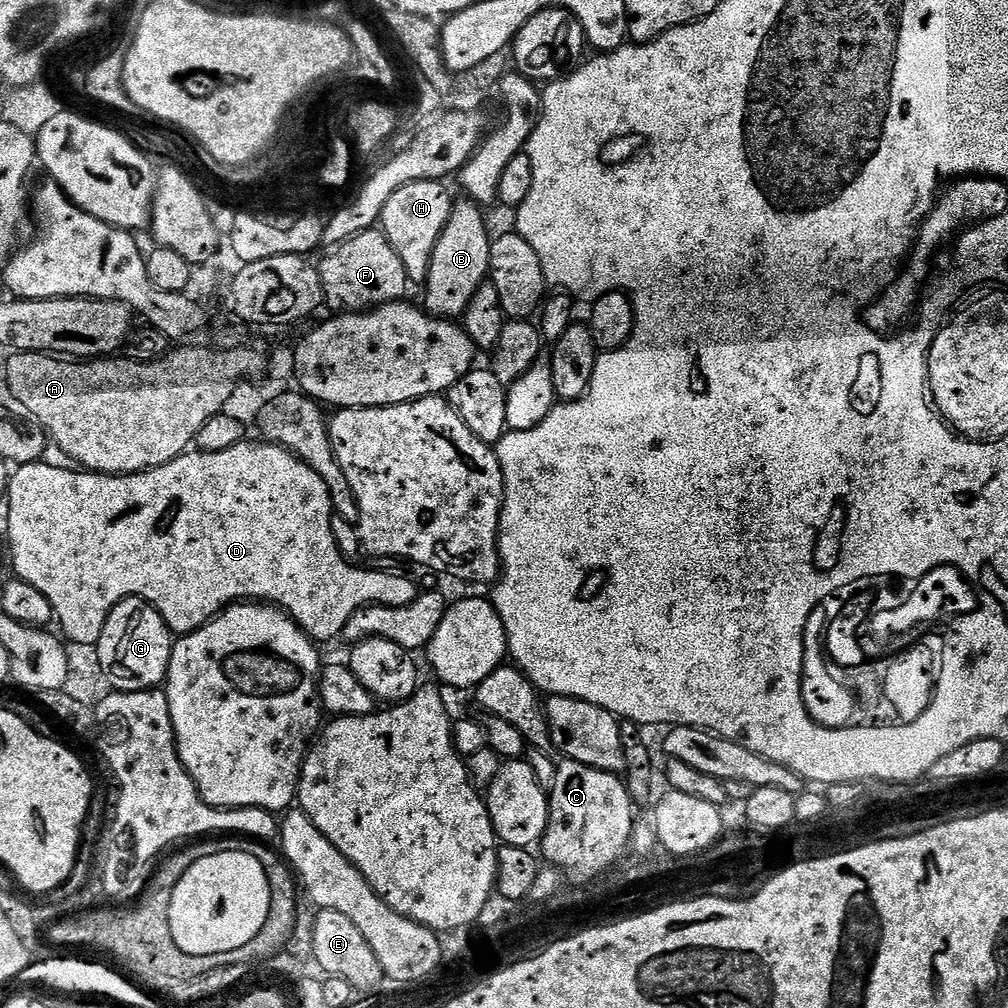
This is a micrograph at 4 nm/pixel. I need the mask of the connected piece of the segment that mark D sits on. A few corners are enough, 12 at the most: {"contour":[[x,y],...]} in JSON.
{"contour":[[276,444],[128,476],[19,465],[8,548],[68,644],[128,596],[313,641],[408,576],[351,568]]}

